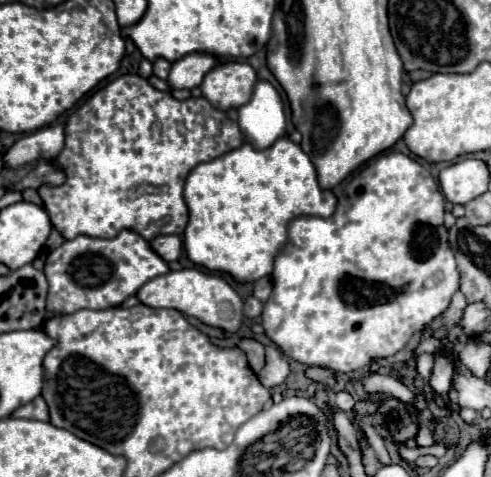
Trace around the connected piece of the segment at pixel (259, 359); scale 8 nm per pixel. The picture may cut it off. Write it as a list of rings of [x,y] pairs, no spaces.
[[[244,338],[238,342],[238,348],[248,356],[248,364],[254,372],[260,372],[262,366],[264,366],[264,346],[256,340],[250,340],[250,338]]]

